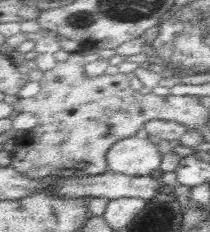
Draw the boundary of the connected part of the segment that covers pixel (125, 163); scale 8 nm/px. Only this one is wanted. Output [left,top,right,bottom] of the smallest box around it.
[106,135,161,176]

